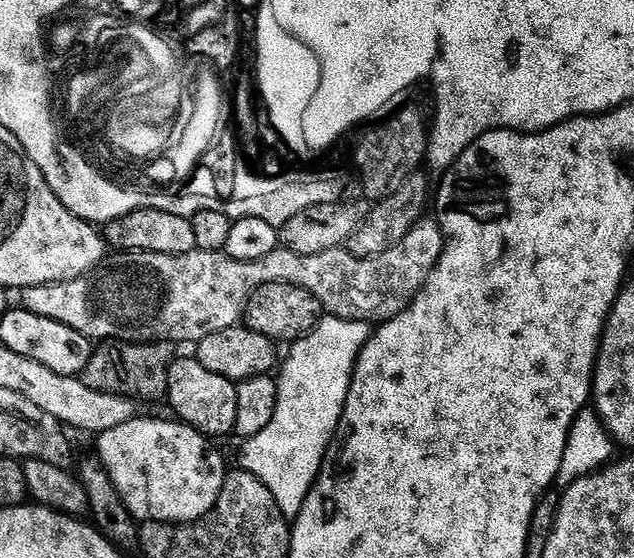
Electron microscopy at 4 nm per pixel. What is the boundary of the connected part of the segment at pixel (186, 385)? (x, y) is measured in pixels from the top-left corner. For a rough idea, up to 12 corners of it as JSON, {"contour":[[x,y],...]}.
{"contour":[[173,358],[166,403],[215,441],[236,430],[236,383]]}

